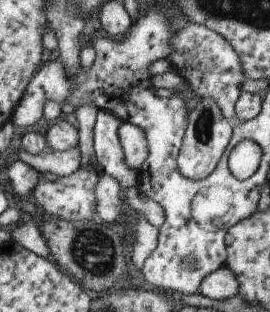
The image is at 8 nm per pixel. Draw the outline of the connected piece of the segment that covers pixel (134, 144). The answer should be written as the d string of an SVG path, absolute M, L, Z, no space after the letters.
M124 122L119 129L119 138L129 166L138 170L149 156L147 133L132 122Z

